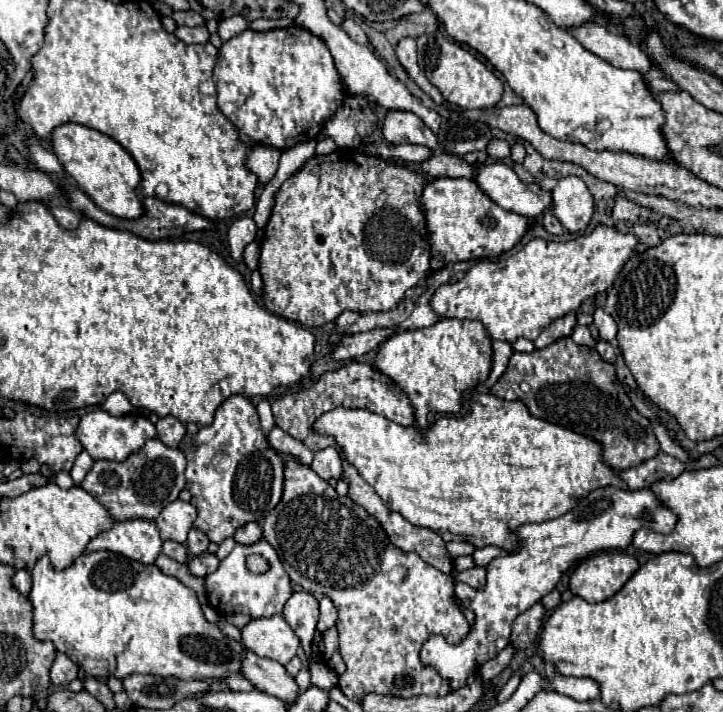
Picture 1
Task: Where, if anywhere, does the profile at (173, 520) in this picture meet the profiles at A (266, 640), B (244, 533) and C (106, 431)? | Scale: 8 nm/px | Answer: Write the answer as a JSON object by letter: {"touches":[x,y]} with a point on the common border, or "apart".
{"A":"apart","B":"apart","C":"apart"}

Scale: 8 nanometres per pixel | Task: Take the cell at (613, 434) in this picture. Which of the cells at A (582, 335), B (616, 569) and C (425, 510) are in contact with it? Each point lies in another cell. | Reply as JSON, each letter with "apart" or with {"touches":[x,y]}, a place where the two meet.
{"A":{"touches":[580,344]},"B":"apart","C":{"touches":[568,428]}}

